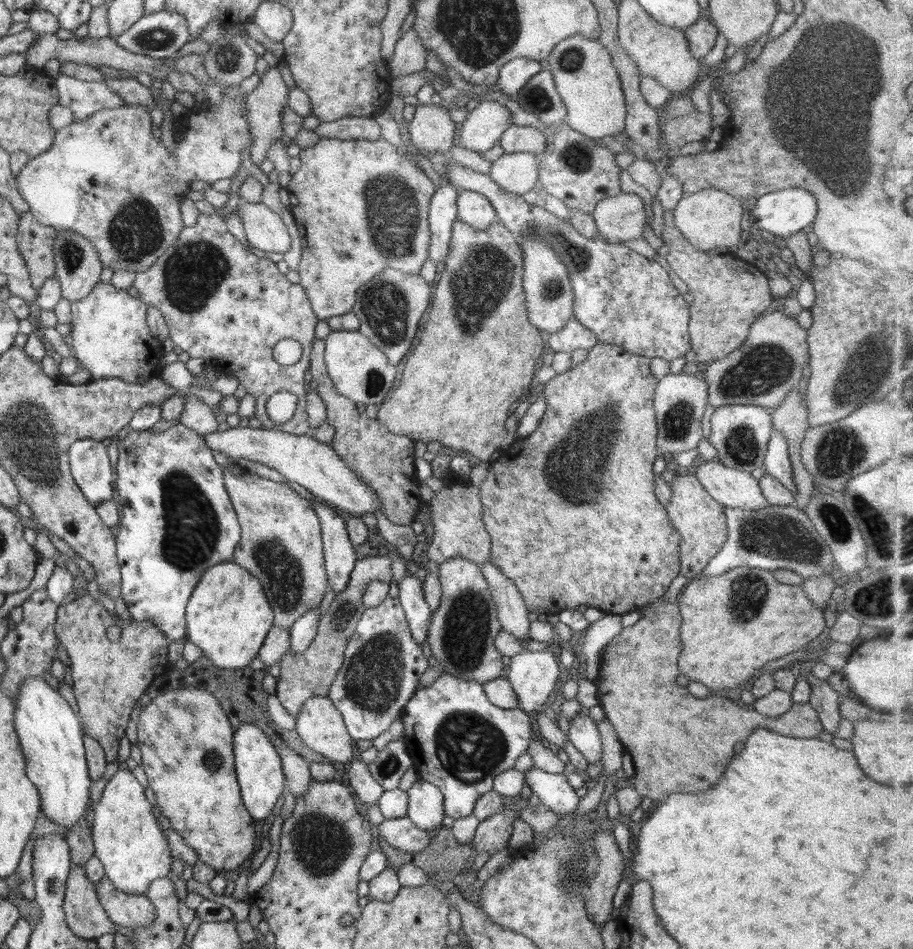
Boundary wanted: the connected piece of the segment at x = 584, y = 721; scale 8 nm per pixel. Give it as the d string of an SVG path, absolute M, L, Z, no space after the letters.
M576 715L570 719L567 739L584 755L584 758L594 764L602 758L602 739L597 724L589 716Z

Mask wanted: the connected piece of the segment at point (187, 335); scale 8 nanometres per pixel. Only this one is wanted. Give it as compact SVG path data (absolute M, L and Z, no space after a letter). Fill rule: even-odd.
M200 214L198 216L198 221L196 226L185 226L180 231L180 236L178 240L167 248L166 252L162 253L162 256L154 262L154 264L147 268L144 272L136 272L135 279L133 282L136 290L140 293L140 300L143 303L146 303L147 306L154 306L154 308L158 308L160 312L163 314L163 318L165 323L168 326L169 330L169 338L174 342L174 345L180 347L182 353L187 353L190 358L202 358L205 360L207 367L215 368L219 374L232 374L232 376L236 376L239 384L246 388L247 393L252 393L252 396L256 398L256 412L255 417L253 419L254 424L266 428L268 430L278 429L280 431L289 432L290 434L294 434L296 436L300 436L302 434L309 433L312 429L309 427L308 415L306 412L306 401L310 398L304 389L306 386L306 371L309 370L309 360L312 349L312 343L314 342L314 329L316 323L319 321L313 308L311 307L311 302L305 293L304 288L300 284L292 284L286 277L283 275L277 264L274 263L270 259L259 258L254 255L252 251L248 250L240 241L238 241L226 228L226 221L220 215L214 214L207 216L206 214ZM284 339L292 339L296 342L299 342L302 348L301 359L296 362L296 364L291 364L290 366L284 366L279 362L274 360L273 350L274 346L278 344L279 340ZM277 392L289 392L295 394L297 396L297 407L293 417L288 420L288 422L283 422L282 424L274 424L270 418L268 418L268 414L266 414L266 401L270 396L276 394Z

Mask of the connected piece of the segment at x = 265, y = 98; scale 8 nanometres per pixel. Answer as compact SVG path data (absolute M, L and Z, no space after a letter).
M269 67L266 74L260 78L258 87L246 96L246 113L250 133L254 137L250 155L252 162L258 167L264 160L267 160L266 151L268 151L268 147L272 147L272 143L276 139L286 138L284 131L282 131L282 114L284 114L284 108L288 108L288 94L289 88L284 83L278 68Z

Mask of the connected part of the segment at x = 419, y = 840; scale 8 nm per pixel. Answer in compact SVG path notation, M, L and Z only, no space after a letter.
M407 816L384 819L378 829L380 837L384 837L390 846L404 852L420 852L429 845L428 832L417 828Z

